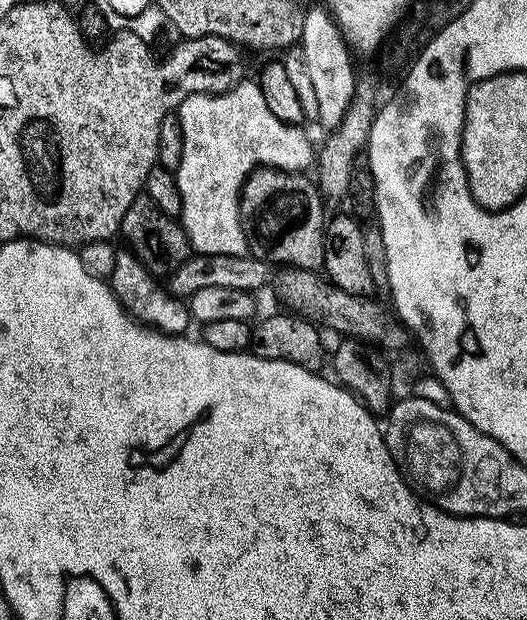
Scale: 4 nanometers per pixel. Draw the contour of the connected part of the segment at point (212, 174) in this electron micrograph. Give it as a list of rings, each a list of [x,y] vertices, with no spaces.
[[[243,80],[222,94],[191,96],[177,107],[176,117],[181,121],[181,163],[177,166],[177,194],[181,197],[179,221],[187,232],[190,247],[198,254],[235,256],[246,253],[245,227],[241,224],[241,189],[246,178],[262,166],[308,171],[308,166],[310,169],[315,162],[315,146],[309,143],[301,126],[288,126],[272,114],[263,101],[263,92],[253,80]]]

